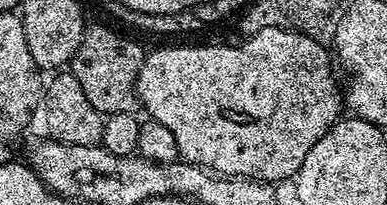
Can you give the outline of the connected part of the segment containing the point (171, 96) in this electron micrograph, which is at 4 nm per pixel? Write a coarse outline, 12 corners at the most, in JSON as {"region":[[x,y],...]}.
{"region":[[271,27],[167,46],[136,86],[180,159],[294,179],[340,117],[333,58]]}

